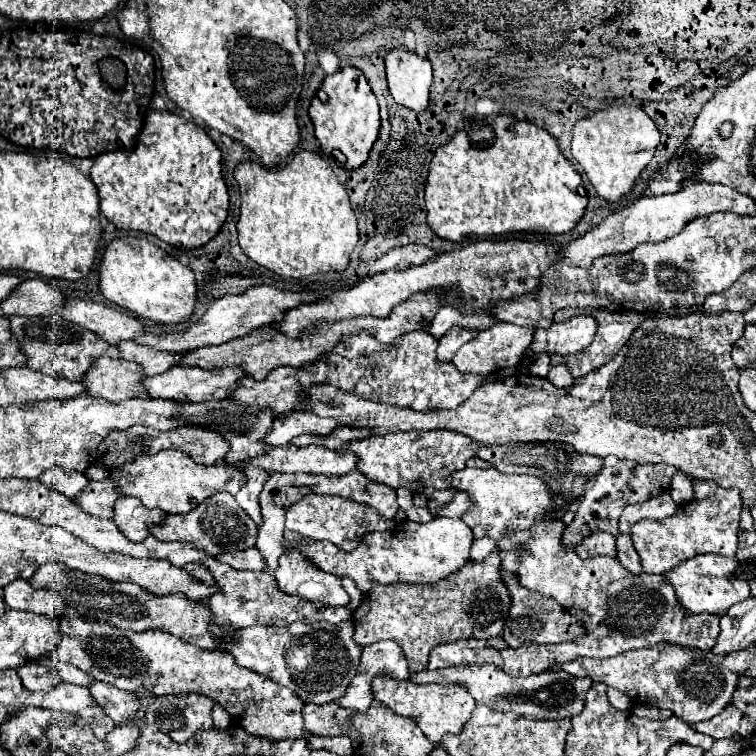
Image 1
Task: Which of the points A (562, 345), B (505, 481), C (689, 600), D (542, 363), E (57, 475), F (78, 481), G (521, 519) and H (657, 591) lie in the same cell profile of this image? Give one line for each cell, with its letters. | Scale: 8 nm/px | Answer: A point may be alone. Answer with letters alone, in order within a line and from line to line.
A
B G
C
D
E F
H

